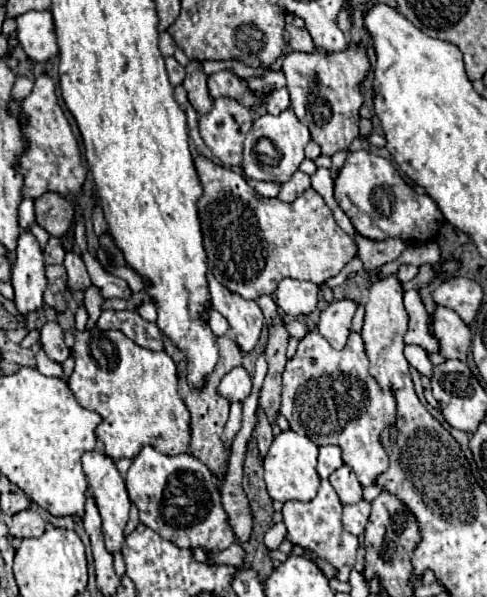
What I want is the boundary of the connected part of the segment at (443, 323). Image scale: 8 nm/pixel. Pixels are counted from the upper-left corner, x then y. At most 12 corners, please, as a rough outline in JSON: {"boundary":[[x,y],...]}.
{"boundary":[[441,305],[433,311],[433,333],[441,355],[465,361],[471,331]]}

